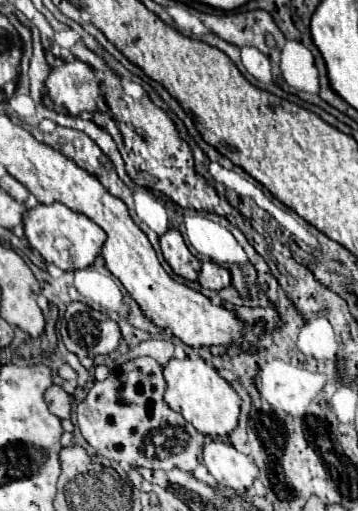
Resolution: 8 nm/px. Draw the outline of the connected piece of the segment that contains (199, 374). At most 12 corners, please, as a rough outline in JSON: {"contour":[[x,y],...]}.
{"contour":[[201,357],[163,369],[167,405],[225,437],[241,397]]}

